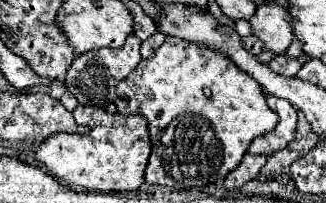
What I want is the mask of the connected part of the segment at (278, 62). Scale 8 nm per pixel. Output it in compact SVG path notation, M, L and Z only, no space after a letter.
M279 54L269 62L269 66L273 66L275 72L281 72L285 76L295 76L299 72L299 68L301 68L301 62L293 60L293 58L287 58L285 54Z

